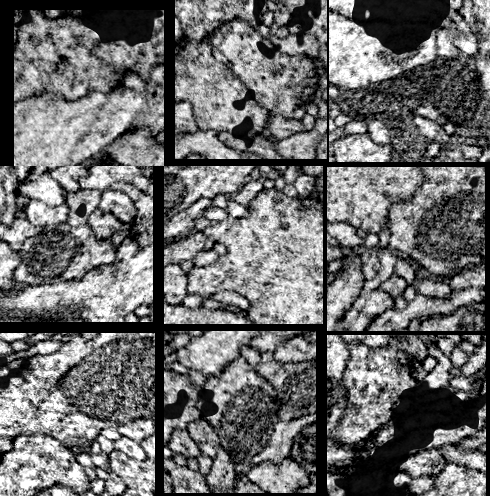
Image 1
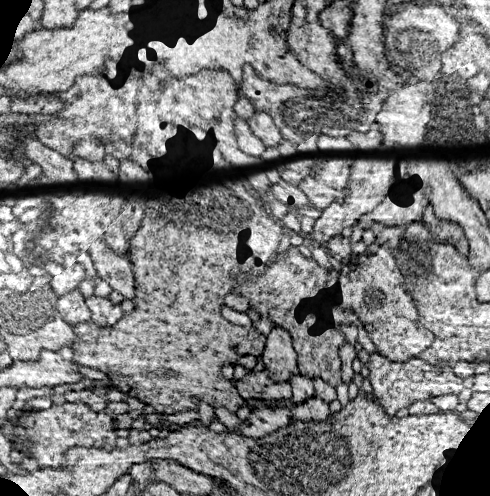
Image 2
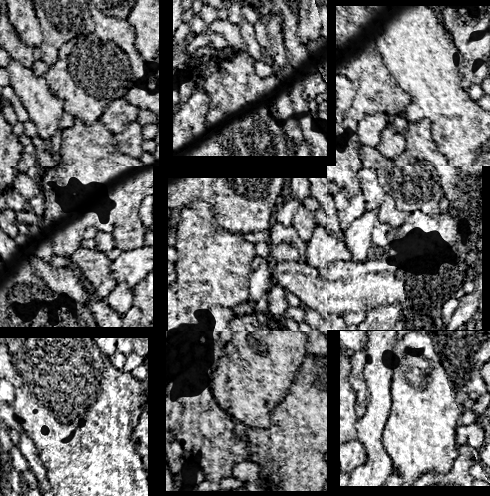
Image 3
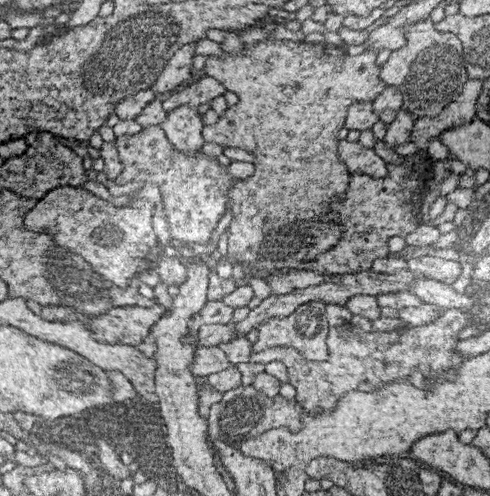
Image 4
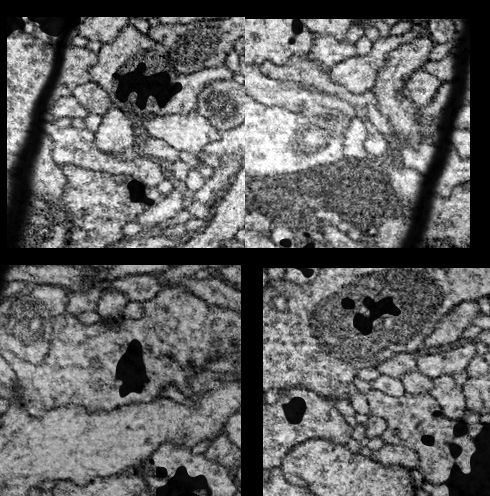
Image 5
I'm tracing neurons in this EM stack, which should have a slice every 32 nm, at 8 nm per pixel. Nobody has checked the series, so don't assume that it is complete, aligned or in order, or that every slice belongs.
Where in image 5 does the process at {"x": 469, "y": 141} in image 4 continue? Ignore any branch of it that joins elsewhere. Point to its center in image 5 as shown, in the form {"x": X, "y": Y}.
{"x": 189, "y": 134}

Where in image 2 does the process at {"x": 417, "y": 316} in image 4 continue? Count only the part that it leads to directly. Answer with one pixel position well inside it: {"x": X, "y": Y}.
{"x": 93, "y": 150}

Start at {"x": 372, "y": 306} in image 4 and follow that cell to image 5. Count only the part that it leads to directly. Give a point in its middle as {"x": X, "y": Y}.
{"x": 79, "y": 304}

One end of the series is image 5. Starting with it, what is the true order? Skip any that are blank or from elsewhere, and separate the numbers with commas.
5, 1, 3, 2, 4

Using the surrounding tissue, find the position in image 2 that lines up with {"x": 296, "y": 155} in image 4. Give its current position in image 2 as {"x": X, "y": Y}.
{"x": 179, "y": 303}

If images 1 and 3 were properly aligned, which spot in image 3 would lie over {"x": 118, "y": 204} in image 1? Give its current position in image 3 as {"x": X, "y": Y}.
{"x": 368, "y": 127}

